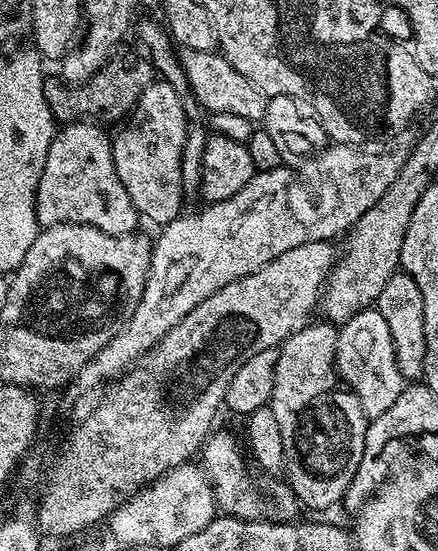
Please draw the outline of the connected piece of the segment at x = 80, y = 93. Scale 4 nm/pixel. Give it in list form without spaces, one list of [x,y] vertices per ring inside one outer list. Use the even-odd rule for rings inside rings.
[[[113,56],[89,81],[84,81],[81,85],[71,86],[60,79],[55,79],[56,81],[45,80],[44,94],[53,118],[60,123],[71,123],[85,119],[93,123],[123,122],[138,103],[142,91],[146,91],[146,87],[152,85],[154,70],[151,60],[144,57],[143,61],[140,57],[120,56]]]

